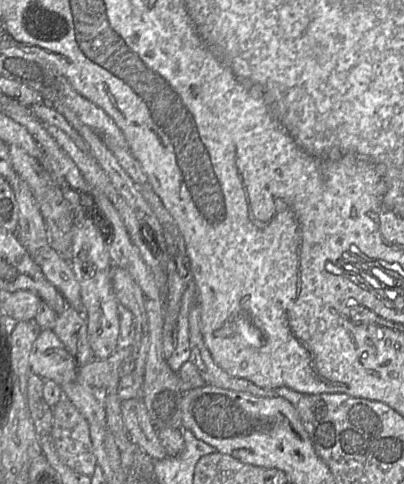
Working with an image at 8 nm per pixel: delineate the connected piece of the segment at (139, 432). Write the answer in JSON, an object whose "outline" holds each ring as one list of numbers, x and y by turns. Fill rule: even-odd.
{"outline":[[141,398,122,400,120,409,124,425,132,441,154,461,167,457,143,400]]}

